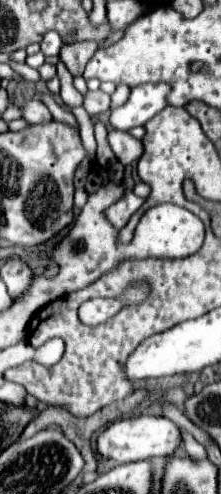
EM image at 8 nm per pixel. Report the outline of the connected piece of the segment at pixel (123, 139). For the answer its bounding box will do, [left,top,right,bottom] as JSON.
[108,130,142,164]

